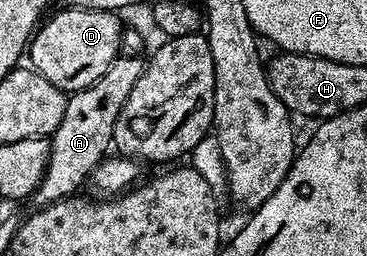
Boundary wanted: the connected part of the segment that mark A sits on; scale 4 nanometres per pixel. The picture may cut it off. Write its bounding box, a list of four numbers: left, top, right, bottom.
[32,57,144,205]

